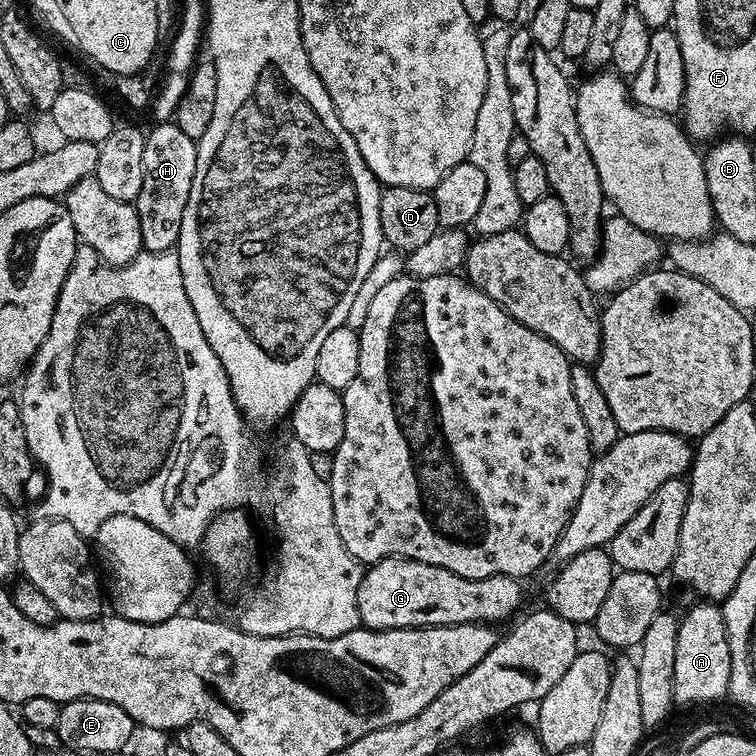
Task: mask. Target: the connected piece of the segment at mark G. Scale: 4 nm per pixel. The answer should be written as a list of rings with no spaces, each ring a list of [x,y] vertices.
[[[391,556],[365,571],[358,586],[358,614],[361,625],[374,630],[433,628],[443,624],[496,626],[519,606],[520,584],[515,576],[471,580],[426,562]]]

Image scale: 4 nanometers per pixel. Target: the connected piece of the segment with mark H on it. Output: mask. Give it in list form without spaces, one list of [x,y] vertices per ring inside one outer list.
[[[160,122],[152,127],[156,128],[147,129],[144,138],[146,151],[142,154],[142,190],[138,190],[138,198],[134,203],[138,222],[142,226],[143,251],[170,252],[180,240],[182,214],[186,214],[186,202],[190,202],[190,186],[194,186],[197,141],[190,139],[183,130],[178,130],[175,122]]]

